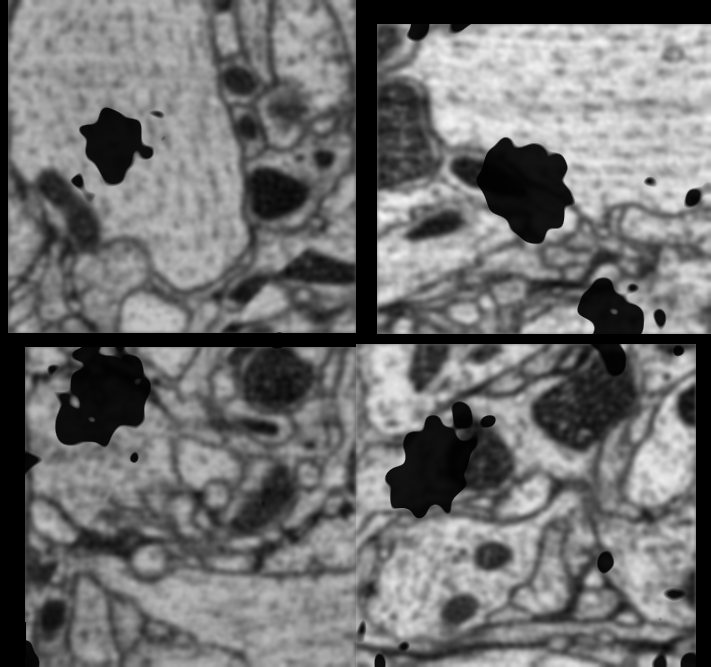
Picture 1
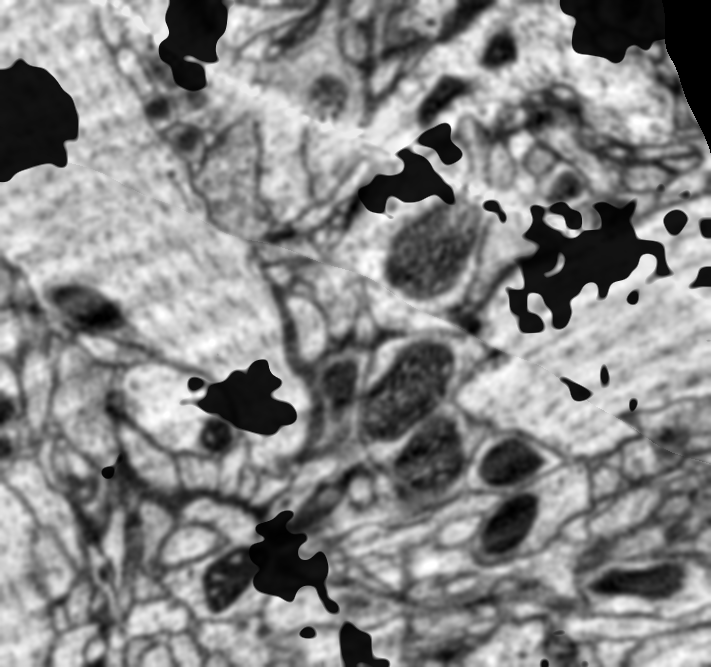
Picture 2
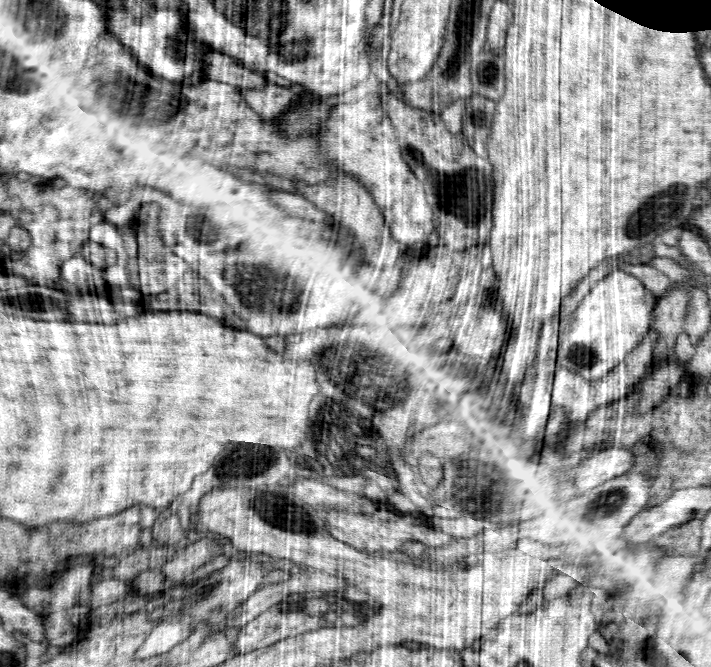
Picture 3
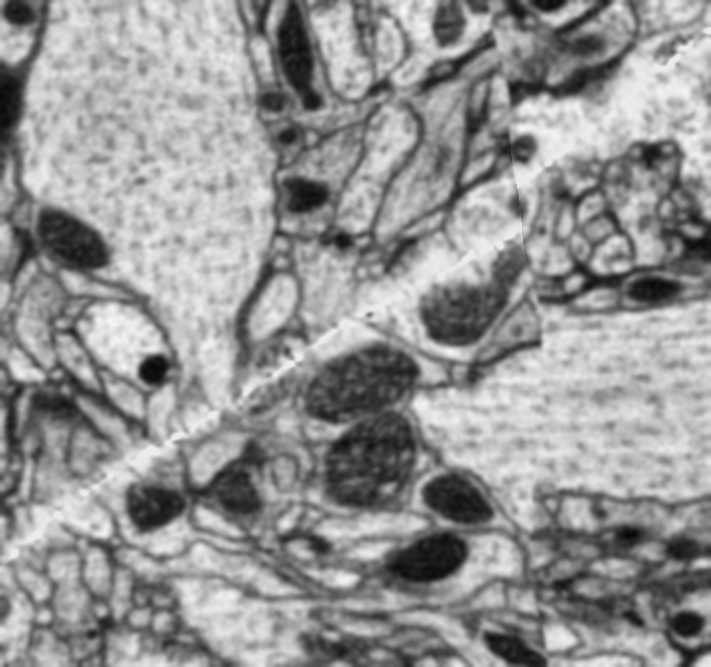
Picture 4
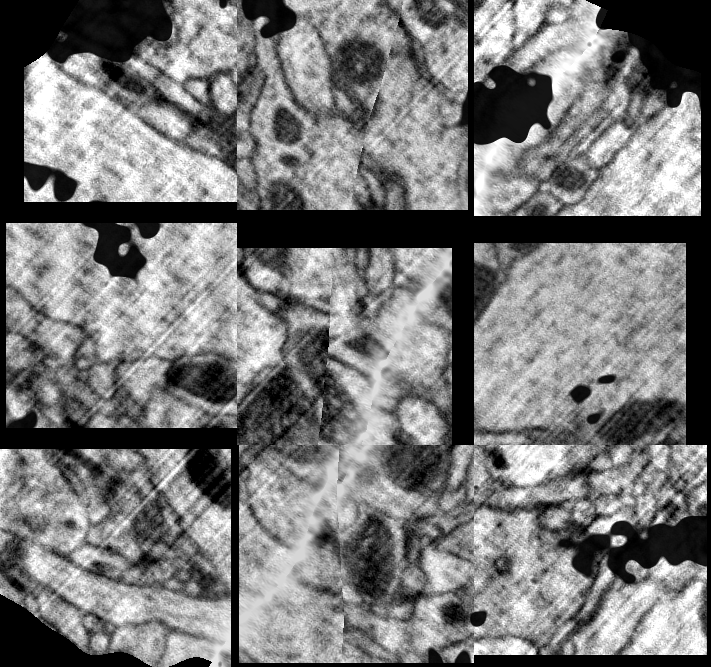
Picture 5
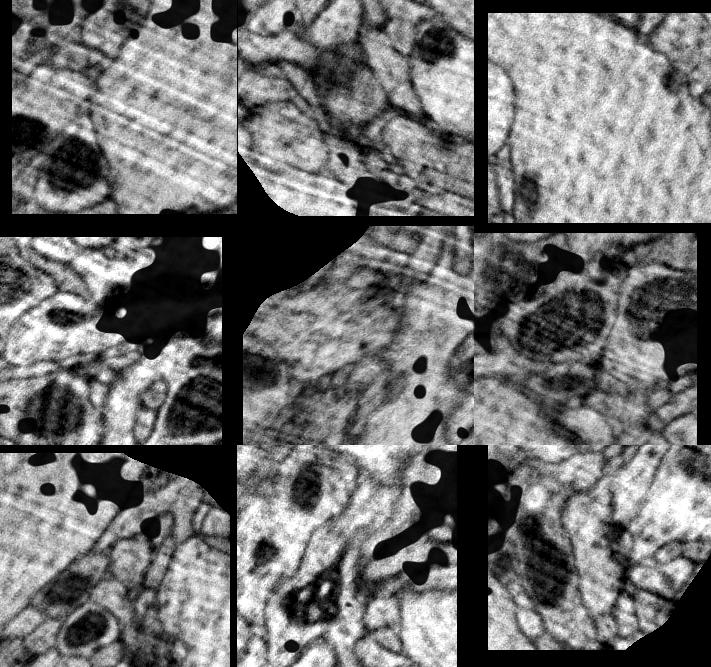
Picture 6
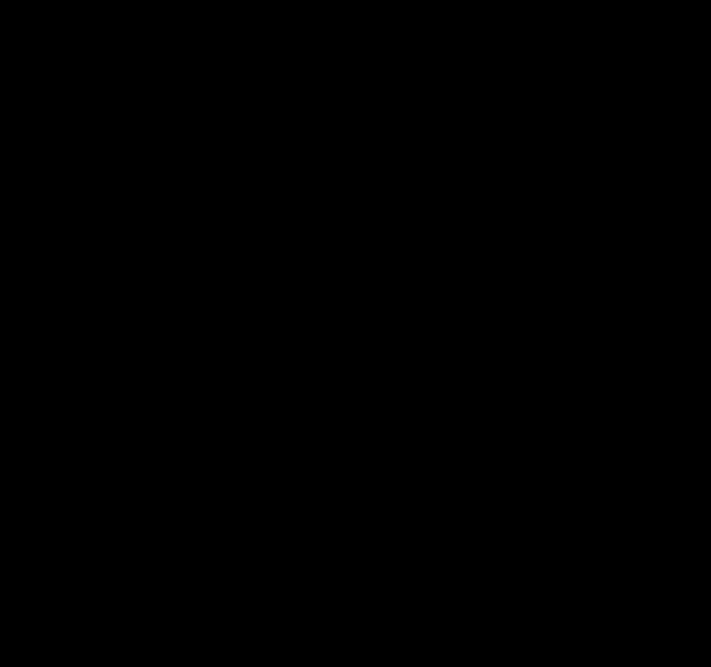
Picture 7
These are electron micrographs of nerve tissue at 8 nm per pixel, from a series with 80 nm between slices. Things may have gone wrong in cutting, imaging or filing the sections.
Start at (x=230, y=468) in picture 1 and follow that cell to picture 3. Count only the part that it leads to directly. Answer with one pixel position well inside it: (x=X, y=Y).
(x=606, y=464)

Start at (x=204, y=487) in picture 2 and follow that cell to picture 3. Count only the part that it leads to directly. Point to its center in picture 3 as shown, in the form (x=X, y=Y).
(x=623, y=381)

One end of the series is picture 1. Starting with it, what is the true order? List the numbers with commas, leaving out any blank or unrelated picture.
1, 5, 3, 4, 2, 6

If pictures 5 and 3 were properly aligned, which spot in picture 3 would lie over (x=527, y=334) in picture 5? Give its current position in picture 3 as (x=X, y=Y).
(x=537, y=200)

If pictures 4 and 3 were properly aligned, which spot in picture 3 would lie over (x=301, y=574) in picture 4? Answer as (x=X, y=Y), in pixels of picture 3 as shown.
(x=394, y=546)

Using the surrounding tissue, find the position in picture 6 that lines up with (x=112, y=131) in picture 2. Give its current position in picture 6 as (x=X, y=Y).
(x=697, y=216)

